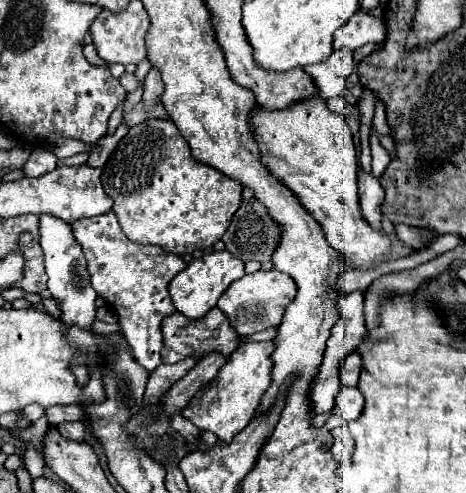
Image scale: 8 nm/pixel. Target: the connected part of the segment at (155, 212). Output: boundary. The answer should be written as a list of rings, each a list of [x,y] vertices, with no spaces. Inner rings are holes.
[[[149,120],[149,122],[137,124],[135,128],[131,128],[131,130],[119,140],[117,148],[113,150],[113,154],[109,156],[109,160],[107,160],[105,168],[103,168],[103,188],[105,188],[105,192],[113,198],[113,202],[115,202],[115,204],[113,204],[113,212],[115,212],[115,216],[117,216],[119,224],[121,224],[121,230],[125,232],[125,236],[127,236],[131,242],[135,242],[135,244],[153,244],[153,246],[159,244],[163,250],[173,252],[173,254],[192,253],[195,249],[203,250],[203,248],[211,248],[217,240],[221,240],[221,236],[225,234],[225,230],[227,230],[227,226],[229,226],[229,222],[231,222],[231,218],[233,218],[233,214],[235,214],[235,210],[237,210],[239,204],[241,204],[241,190],[243,190],[243,186],[241,186],[237,180],[227,178],[225,174],[217,172],[215,168],[197,162],[197,160],[191,156],[189,144],[185,142],[185,138],[181,136],[181,132],[177,130],[177,126],[175,126],[171,120]]]

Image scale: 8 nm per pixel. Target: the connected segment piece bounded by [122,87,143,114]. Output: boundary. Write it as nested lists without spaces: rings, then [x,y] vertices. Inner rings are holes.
[[[142,87],[136,89],[135,91],[129,92],[126,100],[124,101],[122,114],[131,111],[141,101],[142,95],[143,95]]]

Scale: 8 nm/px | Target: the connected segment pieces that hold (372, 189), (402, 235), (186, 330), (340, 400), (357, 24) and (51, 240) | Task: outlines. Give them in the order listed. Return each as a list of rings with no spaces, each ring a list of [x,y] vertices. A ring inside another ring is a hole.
[[[359,172],[361,216],[375,230],[381,230],[381,202],[383,202],[383,198],[385,198],[385,192],[383,192],[379,180],[373,174]]]
[[[405,224],[395,225],[395,231],[398,238],[407,246],[413,249],[420,250],[426,248],[427,244],[422,240],[421,243],[421,232],[419,229],[407,226]]]
[[[213,308],[205,318],[205,330],[193,326],[193,322],[189,318],[185,318],[181,312],[175,312],[171,316],[167,316],[161,324],[161,332],[163,332],[163,350],[161,350],[161,358],[165,364],[175,364],[179,360],[185,360],[189,356],[195,356],[195,358],[203,358],[211,352],[219,352],[223,354],[225,358],[231,356],[231,352],[239,346],[241,342],[241,336],[233,330],[233,326],[229,324],[227,316],[219,310],[219,308]]]
[[[341,386],[337,392],[335,406],[331,410],[331,418],[325,422],[327,430],[333,430],[337,426],[343,426],[351,420],[357,420],[363,410],[363,396],[357,388],[345,388]]]
[[[355,12],[337,32],[335,32],[335,48],[361,48],[363,44],[379,44],[385,40],[385,22],[373,18],[365,12]]]
[[[41,216],[41,248],[45,254],[45,272],[49,276],[47,288],[51,296],[59,302],[61,316],[59,320],[65,324],[65,328],[79,326],[83,330],[91,330],[91,324],[95,322],[95,298],[97,292],[89,286],[89,272],[87,272],[87,262],[81,252],[81,246],[77,240],[73,240],[71,226],[65,224],[63,220],[55,220],[53,216]]]

